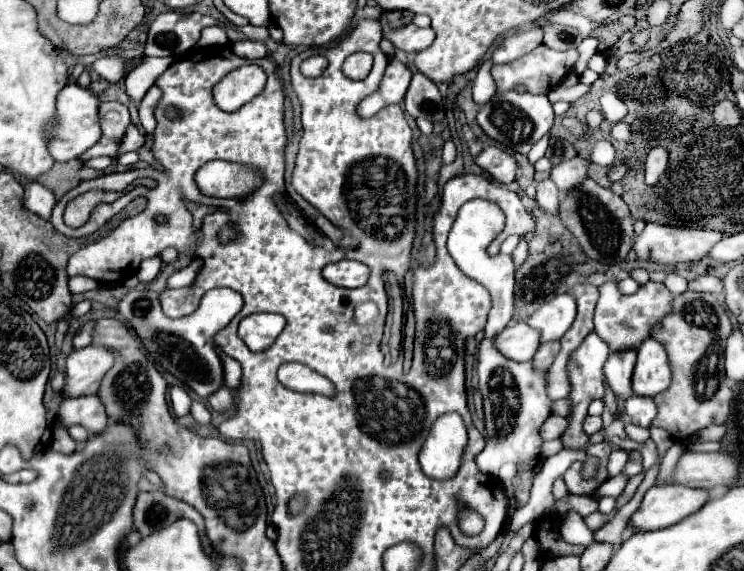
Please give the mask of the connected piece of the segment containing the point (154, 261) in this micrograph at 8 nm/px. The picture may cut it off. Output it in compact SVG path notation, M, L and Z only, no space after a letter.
M156 256L156 258L150 258L150 260L144 260L142 264L140 264L140 268L138 268L138 279L140 282L149 283L156 276L158 276L158 272L160 272L160 258Z

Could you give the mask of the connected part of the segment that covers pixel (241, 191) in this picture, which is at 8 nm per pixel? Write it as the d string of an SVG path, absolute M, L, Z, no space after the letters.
M224 160L207 162L194 178L202 194L216 198L242 198L260 184L260 174L254 168Z

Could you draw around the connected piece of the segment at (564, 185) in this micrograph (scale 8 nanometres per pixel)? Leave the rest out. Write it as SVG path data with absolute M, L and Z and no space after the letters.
M576 156L568 162L562 162L560 166L554 166L550 176L562 192L568 192L572 190L572 186L578 186L586 178L586 168L588 168L588 160Z

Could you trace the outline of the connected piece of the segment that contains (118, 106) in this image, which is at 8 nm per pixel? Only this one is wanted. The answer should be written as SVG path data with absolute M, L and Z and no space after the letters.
M100 102L100 128L102 138L88 148L84 154L80 154L78 160L88 160L94 156L116 156L120 138L126 132L126 126L130 124L130 113L128 106L120 102Z

